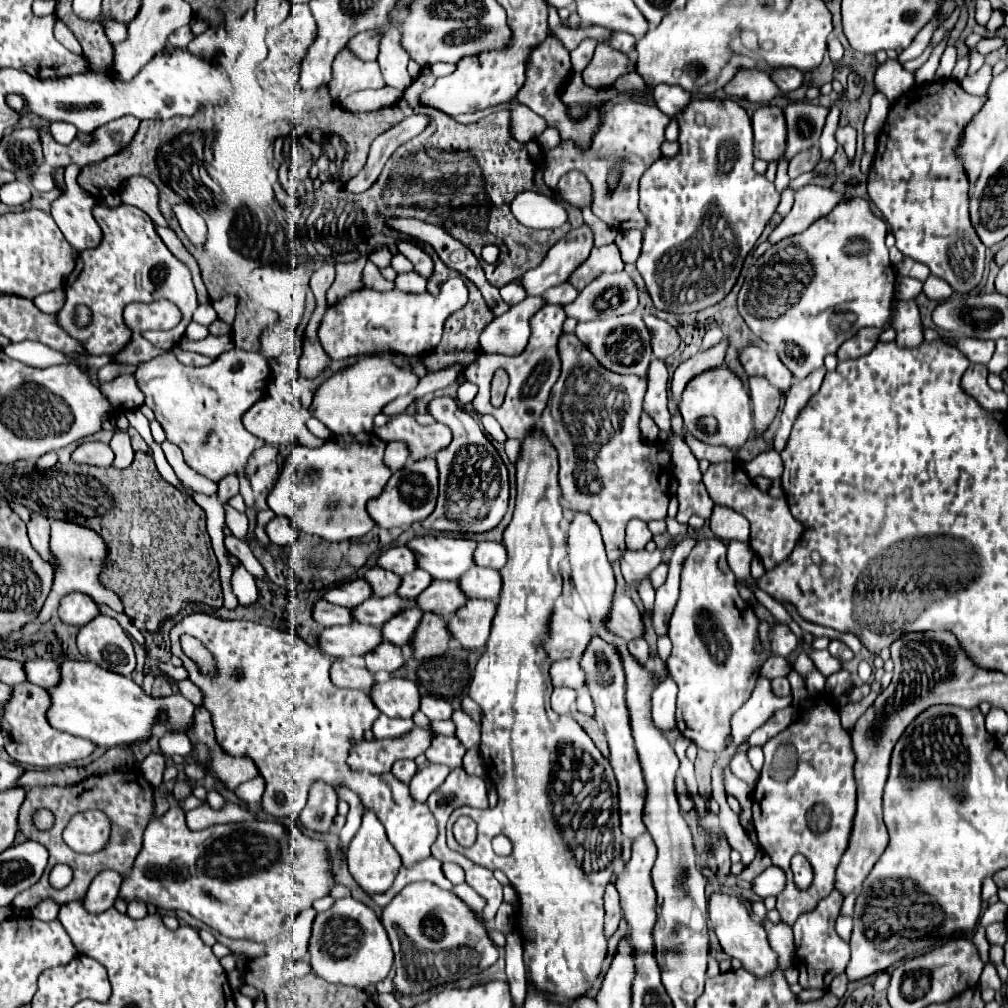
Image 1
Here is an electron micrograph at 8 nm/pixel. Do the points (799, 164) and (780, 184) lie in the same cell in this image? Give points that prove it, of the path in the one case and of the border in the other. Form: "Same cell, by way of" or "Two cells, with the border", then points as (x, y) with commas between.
Two cells, with the border (788, 160), (786, 173), (789, 175), (789, 178), (792, 181)

